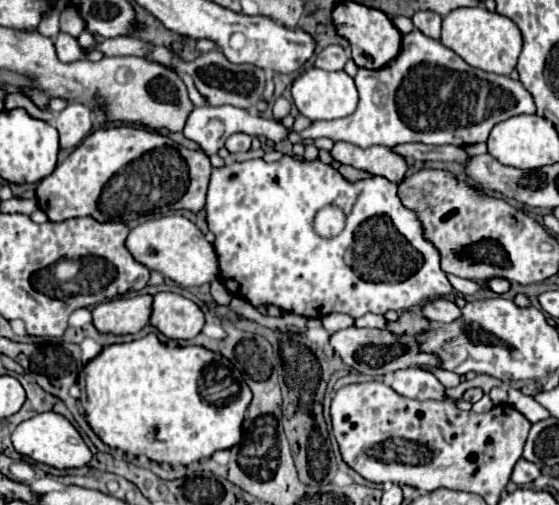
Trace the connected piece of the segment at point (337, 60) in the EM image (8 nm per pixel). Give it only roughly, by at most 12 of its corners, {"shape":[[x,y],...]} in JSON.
{"shape":[[328,45],[316,55],[314,67],[340,71],[346,63],[340,45]]}

